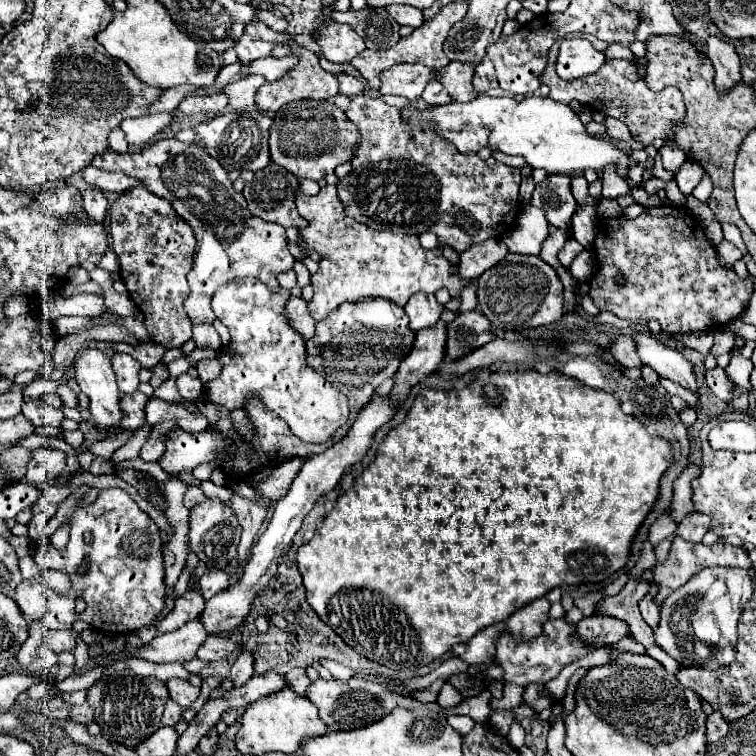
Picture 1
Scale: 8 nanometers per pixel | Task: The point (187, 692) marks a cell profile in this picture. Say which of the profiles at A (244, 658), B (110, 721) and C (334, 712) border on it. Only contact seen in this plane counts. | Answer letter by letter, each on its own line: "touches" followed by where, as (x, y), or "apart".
A: apart
B: touches (168, 690)
C: apart

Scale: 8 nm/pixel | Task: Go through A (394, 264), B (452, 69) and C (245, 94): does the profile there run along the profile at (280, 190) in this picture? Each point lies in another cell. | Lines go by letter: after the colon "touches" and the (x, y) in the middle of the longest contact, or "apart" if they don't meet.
A: touches (300, 213)
B: apart
C: apart

